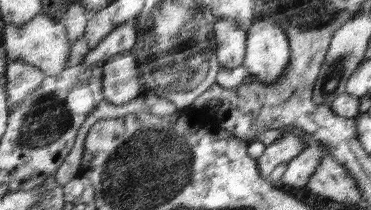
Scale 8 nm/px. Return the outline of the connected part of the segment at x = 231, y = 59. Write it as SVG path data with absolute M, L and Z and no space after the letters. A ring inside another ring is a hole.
M219 19L214 24L217 48L215 54L220 69L232 70L244 63L248 46L248 31L233 19Z

